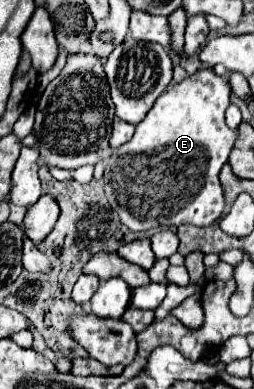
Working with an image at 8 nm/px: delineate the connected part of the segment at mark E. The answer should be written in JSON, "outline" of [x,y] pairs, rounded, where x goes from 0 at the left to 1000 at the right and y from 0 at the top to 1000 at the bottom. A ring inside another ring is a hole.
{"outline":[[[823,167],[783,172],[760,193],[626,244],[579,301],[531,326],[531,347],[516,352],[516,362],[453,383],[413,424],[413,506],[429,527],[469,548],[484,578],[500,578],[516,594],[579,594],[610,584],[650,589],[665,578],[697,584],[713,573],[807,584],[870,558],[886,517],[878,486],[862,476],[862,440],[894,419],[894,404],[933,352],[925,337],[909,337],[878,311],[878,290],[894,270],[909,270],[902,249],[902,188],[862,198]]]}

